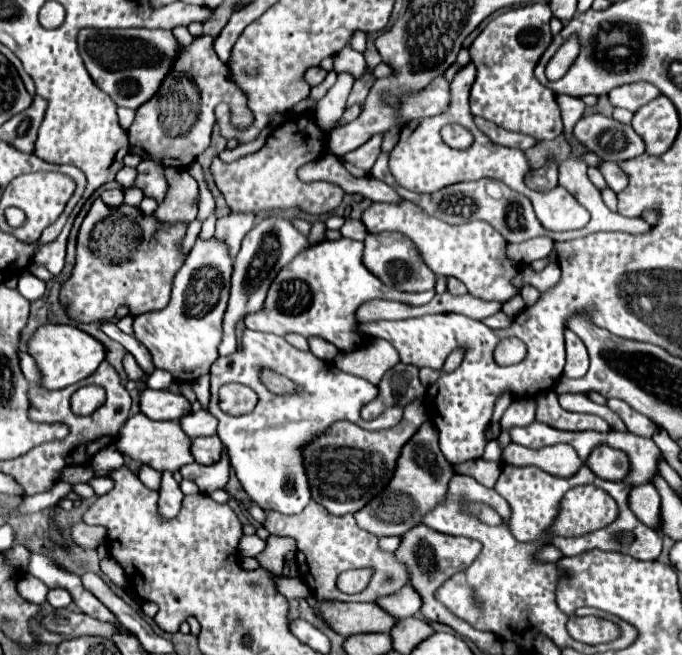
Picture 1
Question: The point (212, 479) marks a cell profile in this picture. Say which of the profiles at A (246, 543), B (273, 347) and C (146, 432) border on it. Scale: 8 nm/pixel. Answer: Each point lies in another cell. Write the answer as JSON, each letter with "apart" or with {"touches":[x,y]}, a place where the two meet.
{"A":"apart","B":{"touches":[228,458]},"C":{"touches":[186,464]}}

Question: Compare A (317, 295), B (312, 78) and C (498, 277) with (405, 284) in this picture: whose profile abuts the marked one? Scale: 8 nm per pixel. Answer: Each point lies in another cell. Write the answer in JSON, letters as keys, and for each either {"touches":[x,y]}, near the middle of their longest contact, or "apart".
{"A":{"touches":[383,281]},"B":"apart","C":{"touches":[412,242]}}

